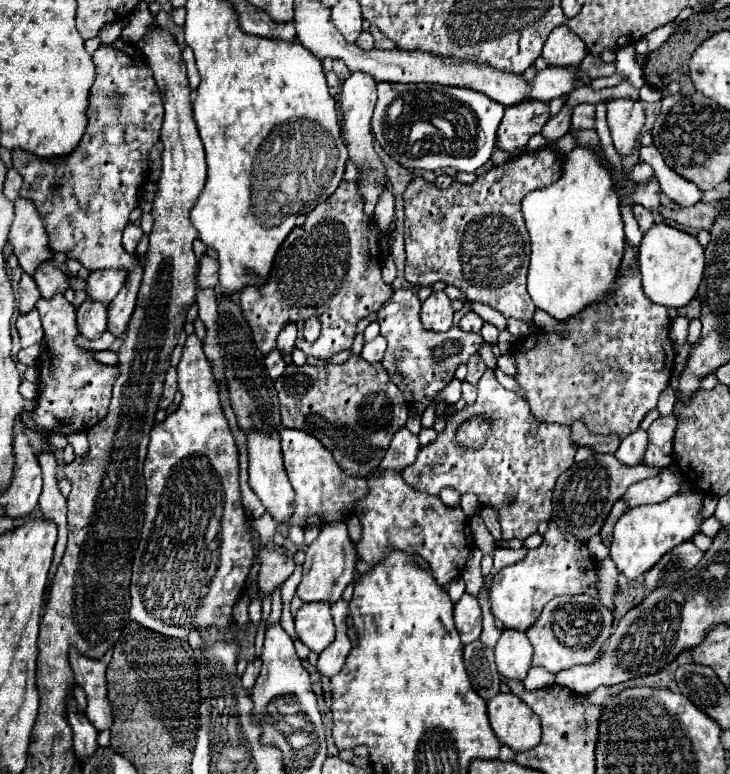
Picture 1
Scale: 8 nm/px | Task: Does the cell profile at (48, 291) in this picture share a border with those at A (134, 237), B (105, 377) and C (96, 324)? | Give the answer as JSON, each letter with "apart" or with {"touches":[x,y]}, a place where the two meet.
{"A":"apart","B":{"touches":[52,297]},"C":"apart"}

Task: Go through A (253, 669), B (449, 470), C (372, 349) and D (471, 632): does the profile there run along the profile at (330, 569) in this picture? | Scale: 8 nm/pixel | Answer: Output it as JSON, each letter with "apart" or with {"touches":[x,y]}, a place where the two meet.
{"A":"apart","B":"apart","C":"apart","D":"apart"}

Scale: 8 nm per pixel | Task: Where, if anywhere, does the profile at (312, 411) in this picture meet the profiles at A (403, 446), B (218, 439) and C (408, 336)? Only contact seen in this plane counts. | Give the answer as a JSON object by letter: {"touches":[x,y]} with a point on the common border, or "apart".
{"A":{"touches":[388,447]},"B":"apart","C":{"touches":[397,387]}}

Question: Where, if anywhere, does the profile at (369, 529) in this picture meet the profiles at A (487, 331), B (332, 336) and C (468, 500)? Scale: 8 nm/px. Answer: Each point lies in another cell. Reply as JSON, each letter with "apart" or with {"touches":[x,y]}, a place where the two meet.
{"A":"apart","B":"apart","C":{"touches":[463,511]}}

